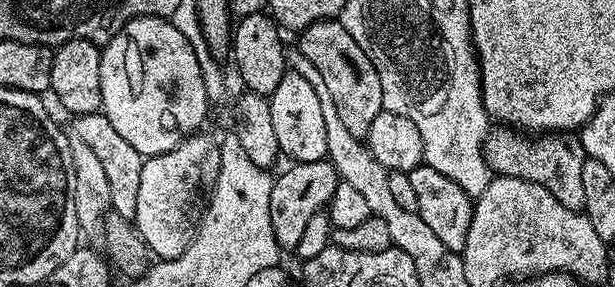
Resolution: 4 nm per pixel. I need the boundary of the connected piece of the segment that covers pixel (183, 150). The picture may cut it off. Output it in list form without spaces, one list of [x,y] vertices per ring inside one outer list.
[[[192,135],[172,150],[159,156],[147,156],[142,161],[140,190],[132,223],[142,235],[147,249],[158,260],[175,260],[188,250],[202,219],[204,193],[213,189],[220,174],[219,141],[202,135]]]

